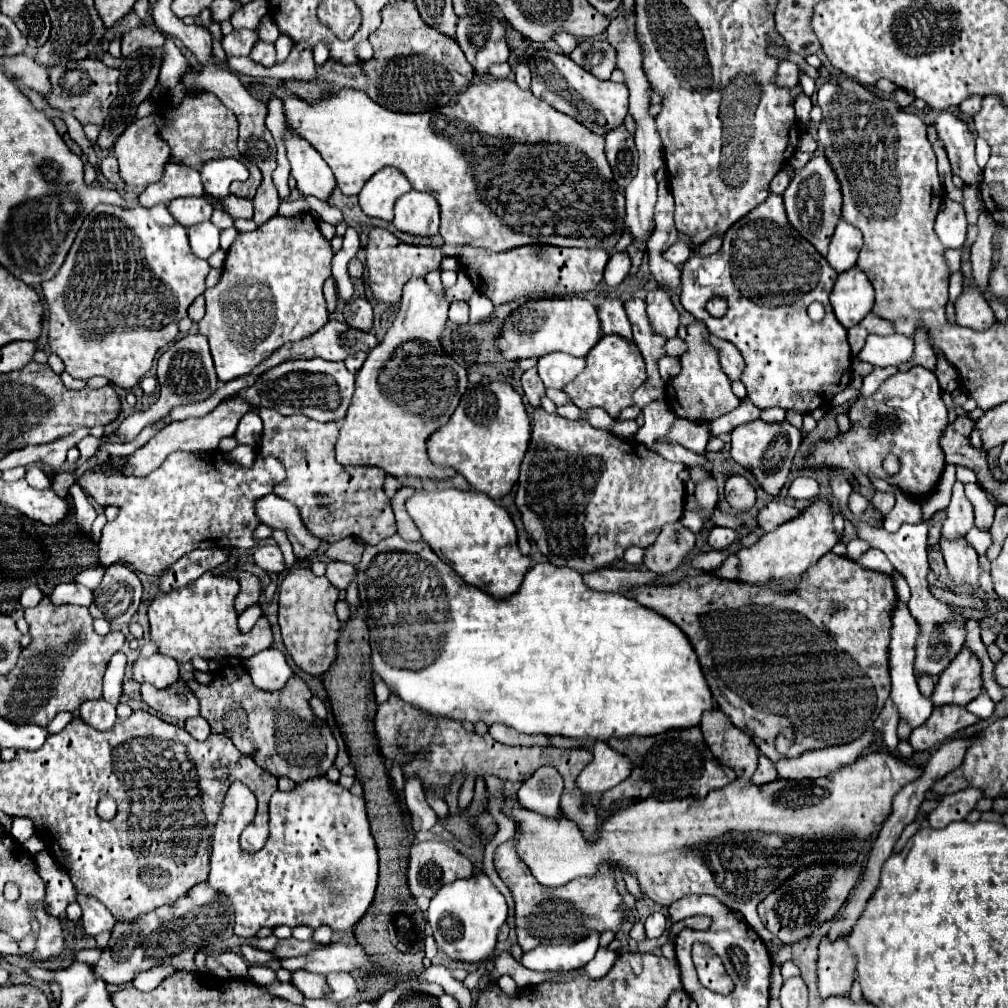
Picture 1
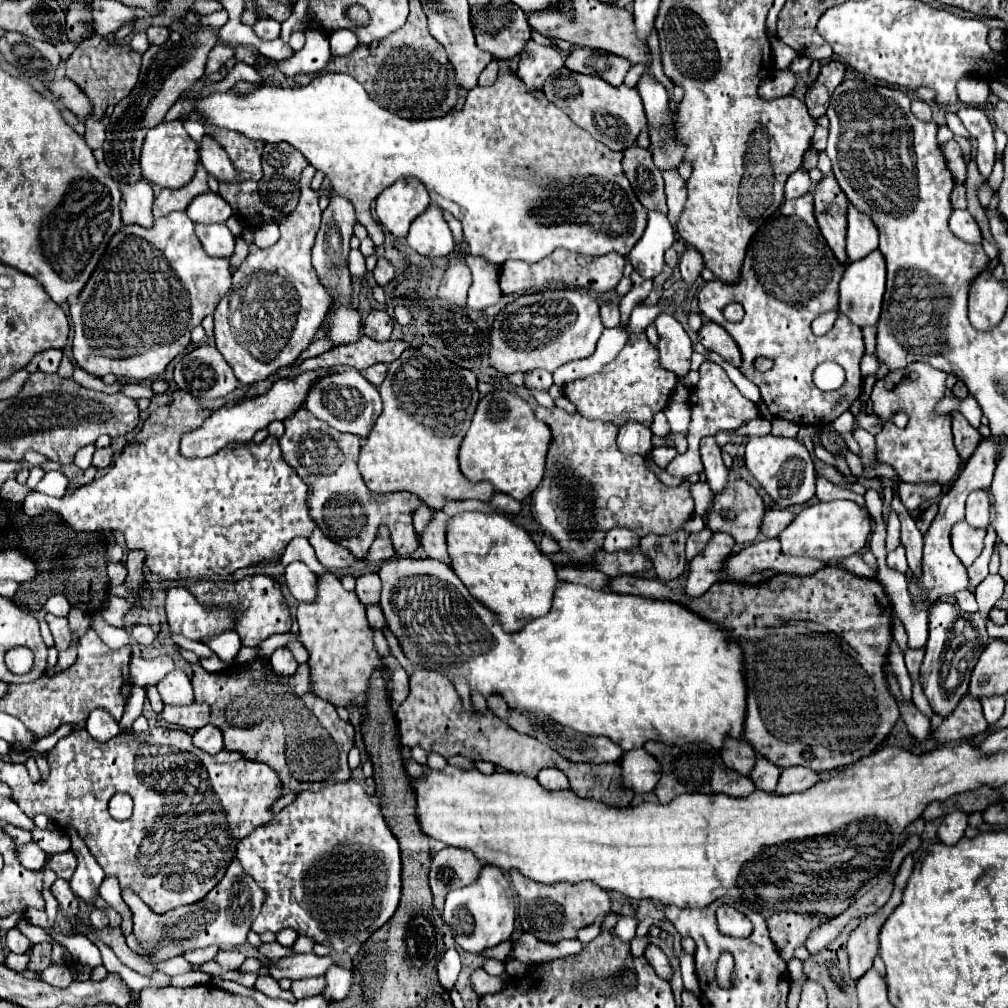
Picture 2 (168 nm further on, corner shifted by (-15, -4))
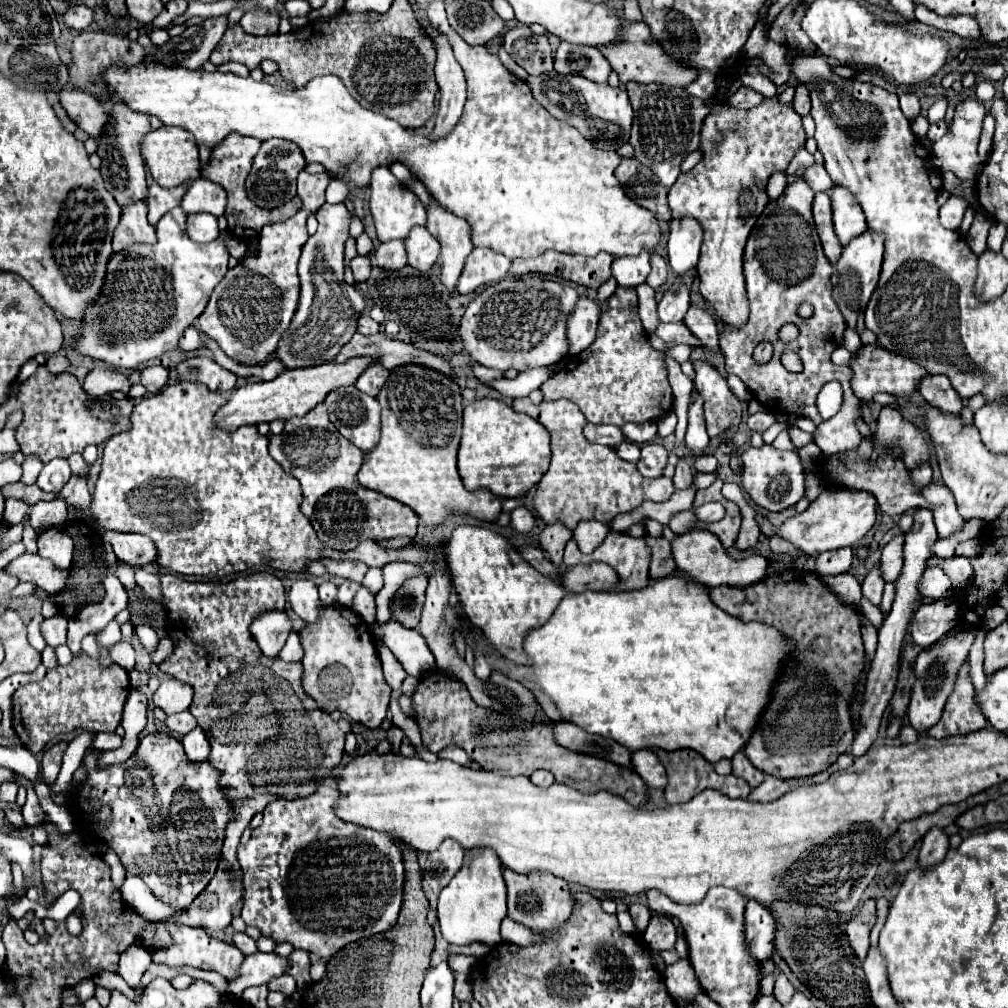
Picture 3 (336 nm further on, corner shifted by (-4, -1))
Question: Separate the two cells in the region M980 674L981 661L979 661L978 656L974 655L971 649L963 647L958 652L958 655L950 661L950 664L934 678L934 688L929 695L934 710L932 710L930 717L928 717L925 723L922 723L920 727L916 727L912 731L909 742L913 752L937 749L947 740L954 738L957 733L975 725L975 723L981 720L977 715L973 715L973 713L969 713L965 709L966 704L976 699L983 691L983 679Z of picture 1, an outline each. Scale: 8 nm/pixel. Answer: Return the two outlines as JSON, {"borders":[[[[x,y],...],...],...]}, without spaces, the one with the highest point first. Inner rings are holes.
{"borders":[[[[963,647],[958,655],[950,661],[950,664],[942,670],[936,678],[934,678],[934,688],[932,693],[930,693],[930,702],[934,707],[940,707],[941,705],[958,705],[966,706],[969,701],[973,701],[981,695],[983,691],[982,683],[983,679],[981,674],[981,661],[979,661],[978,656],[972,653],[971,649]]],[[[949,704],[934,707],[927,721],[912,731],[909,737],[911,748],[913,752],[937,749],[980,720],[977,715],[969,713],[965,706]]]]}

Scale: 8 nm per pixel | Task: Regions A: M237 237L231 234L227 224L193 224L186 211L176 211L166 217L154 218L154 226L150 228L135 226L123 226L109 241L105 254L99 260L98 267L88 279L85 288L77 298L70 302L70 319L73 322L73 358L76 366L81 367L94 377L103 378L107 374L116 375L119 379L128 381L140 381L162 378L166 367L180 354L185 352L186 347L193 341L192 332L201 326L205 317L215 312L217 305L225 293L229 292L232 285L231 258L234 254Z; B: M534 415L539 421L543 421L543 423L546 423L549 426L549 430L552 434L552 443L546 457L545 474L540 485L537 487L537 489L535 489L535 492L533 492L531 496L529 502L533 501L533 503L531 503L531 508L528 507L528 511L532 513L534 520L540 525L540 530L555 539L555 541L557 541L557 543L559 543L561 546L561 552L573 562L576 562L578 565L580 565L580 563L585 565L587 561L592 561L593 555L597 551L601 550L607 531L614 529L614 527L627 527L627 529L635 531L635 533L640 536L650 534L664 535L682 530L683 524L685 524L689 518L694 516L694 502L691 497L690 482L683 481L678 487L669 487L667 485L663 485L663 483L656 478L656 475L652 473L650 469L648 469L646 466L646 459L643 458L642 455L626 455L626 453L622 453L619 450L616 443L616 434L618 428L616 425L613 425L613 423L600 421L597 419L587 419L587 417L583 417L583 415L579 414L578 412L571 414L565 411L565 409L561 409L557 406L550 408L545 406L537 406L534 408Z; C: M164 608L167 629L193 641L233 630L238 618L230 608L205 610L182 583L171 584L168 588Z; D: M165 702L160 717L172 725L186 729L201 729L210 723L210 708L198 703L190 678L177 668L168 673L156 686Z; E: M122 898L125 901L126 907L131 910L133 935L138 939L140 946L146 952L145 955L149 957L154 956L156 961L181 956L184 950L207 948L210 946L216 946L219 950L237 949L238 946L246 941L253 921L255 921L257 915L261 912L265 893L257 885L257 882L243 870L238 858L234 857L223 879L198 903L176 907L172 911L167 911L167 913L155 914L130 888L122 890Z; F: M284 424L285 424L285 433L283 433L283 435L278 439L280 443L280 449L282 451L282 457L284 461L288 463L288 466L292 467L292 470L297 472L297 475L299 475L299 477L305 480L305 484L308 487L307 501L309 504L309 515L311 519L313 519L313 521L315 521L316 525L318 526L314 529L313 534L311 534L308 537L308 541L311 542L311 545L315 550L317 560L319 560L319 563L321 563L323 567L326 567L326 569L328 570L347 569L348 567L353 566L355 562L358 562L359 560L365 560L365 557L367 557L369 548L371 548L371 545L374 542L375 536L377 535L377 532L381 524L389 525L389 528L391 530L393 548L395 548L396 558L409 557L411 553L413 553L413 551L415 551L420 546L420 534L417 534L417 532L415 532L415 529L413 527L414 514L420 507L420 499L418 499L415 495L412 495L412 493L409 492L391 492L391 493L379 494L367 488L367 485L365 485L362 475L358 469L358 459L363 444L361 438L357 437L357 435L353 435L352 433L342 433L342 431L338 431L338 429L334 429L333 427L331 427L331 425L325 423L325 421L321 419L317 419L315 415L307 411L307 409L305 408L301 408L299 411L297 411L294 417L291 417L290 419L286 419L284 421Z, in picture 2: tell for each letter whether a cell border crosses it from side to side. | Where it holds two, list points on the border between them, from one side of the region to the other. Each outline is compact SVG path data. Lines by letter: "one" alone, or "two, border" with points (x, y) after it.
A: two, border (194, 224), (194, 234), (208, 254), (228, 257), (230, 259)
B: one
C: one
D: two, border (195, 701), (185, 705), (165, 704)
E: one
F: two, border (318, 526), (327, 537), (344, 546), (358, 560)

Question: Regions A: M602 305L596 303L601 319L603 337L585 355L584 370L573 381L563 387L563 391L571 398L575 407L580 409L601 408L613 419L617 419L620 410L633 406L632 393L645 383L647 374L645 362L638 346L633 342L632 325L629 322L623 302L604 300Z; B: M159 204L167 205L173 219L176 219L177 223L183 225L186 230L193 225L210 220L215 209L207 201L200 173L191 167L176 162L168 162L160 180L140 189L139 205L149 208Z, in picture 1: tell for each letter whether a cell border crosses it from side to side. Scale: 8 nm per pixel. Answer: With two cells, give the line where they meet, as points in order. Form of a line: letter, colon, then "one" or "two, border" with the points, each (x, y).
A: two, border (603, 334), (617, 334), (626, 341), (632, 342)
B: two, border (205, 196), (176, 197), (167, 205)

